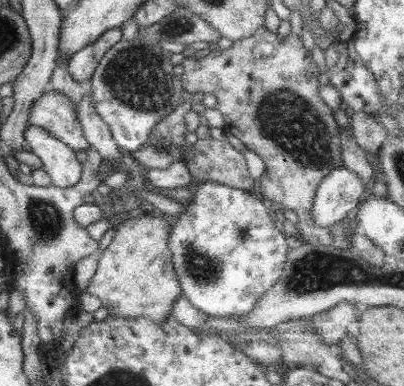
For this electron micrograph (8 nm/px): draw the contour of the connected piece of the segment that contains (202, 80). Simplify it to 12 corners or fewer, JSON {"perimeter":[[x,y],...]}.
{"perimeter":[[262,26],[185,58],[262,159],[260,194],[296,213],[297,237],[352,249],[352,215],[311,219],[341,166],[339,127],[310,50]]}

